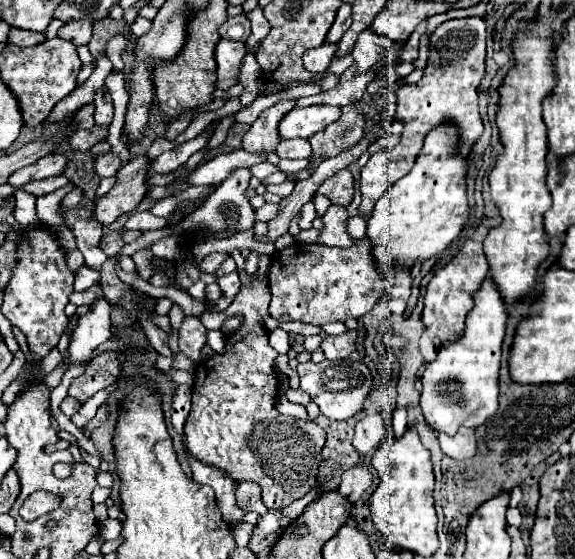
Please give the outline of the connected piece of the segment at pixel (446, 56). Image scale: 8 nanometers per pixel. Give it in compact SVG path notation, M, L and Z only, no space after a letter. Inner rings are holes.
M465 17L465 19L451 19L445 21L435 29L431 35L431 57L425 67L425 73L419 83L415 85L403 85L399 89L399 105L397 105L397 119L403 121L405 129L401 135L399 145L395 147L395 157L369 157L367 165L361 169L361 215L367 219L377 199L393 185L397 179L407 175L415 163L417 153L423 147L425 135L441 125L447 119L453 119L461 127L461 147L465 151L471 149L471 145L479 139L483 133L483 121L479 115L479 101L477 101L477 89L481 85L481 79L485 75L485 49L487 49L487 27L481 17Z

